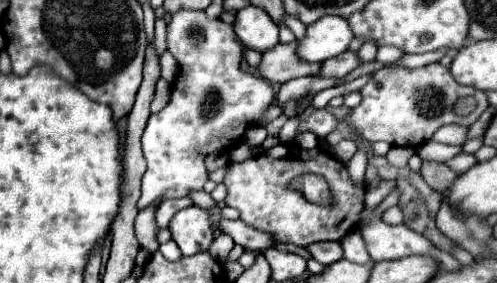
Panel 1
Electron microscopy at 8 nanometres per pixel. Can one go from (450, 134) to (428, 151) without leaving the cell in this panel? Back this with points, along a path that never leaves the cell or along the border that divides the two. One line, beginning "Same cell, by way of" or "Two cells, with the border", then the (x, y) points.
Two cells, with the border (431, 140), (451, 146), (463, 145)

